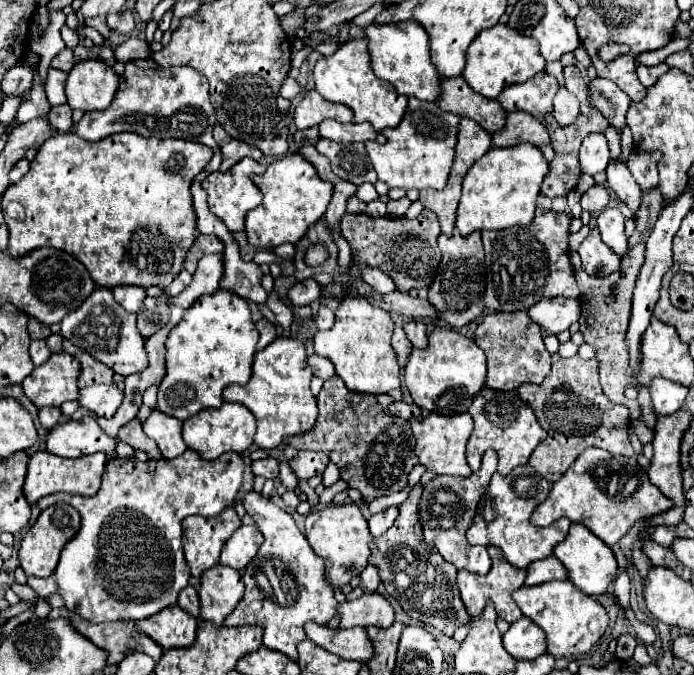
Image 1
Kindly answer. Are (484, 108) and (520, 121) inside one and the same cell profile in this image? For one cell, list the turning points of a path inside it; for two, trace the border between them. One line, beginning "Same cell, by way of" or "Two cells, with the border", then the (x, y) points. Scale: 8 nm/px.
Two cells, with the border (491, 135), (494, 135), (496, 132), (498, 132), (498, 130), (501, 130), (505, 126), (507, 111)

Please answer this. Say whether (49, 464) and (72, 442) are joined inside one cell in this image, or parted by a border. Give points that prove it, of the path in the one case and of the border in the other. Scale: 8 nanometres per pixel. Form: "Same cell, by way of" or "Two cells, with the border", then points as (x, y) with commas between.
Two cells, with the border (45, 449), (48, 452), (55, 454), (56, 456), (63, 456), (64, 458), (73, 459), (89, 457), (90, 454), (95, 453), (104, 453), (107, 455)

